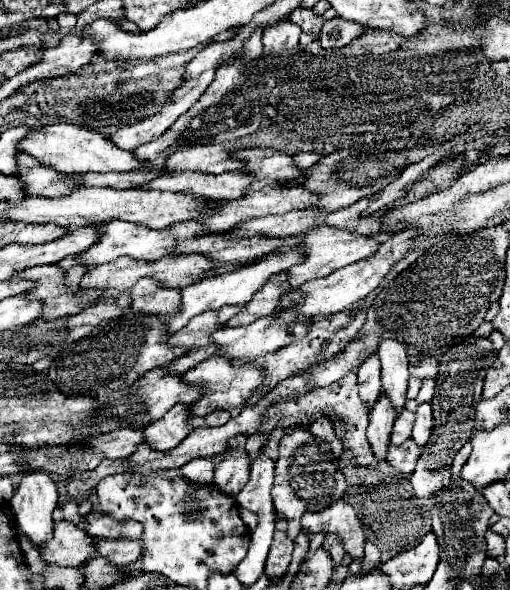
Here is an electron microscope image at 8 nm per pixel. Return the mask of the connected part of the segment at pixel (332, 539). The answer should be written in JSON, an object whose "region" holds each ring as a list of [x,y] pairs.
{"region":[[[331,533],[331,535],[327,535],[327,537],[325,537],[323,547],[329,551],[329,555],[331,555],[333,563],[335,563],[335,565],[339,565],[339,563],[341,563],[341,559],[343,559],[343,555],[345,555],[345,549],[343,549],[343,539],[341,539],[339,535]]]}

